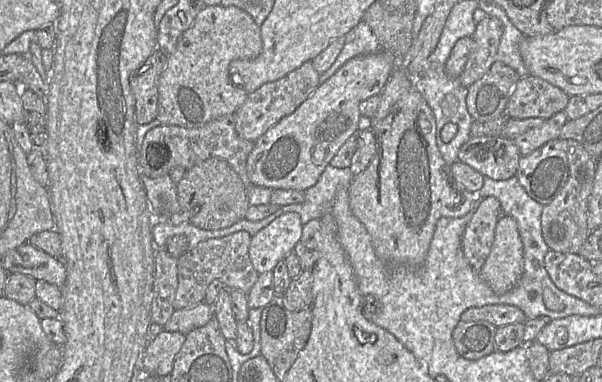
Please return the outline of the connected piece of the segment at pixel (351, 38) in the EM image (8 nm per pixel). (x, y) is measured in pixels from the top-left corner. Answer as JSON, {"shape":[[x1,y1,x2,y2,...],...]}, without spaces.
{"shape":[[364,20,351,29,345,38,345,45,335,62,320,75,320,84,330,79,350,59,382,50,371,27]]}

